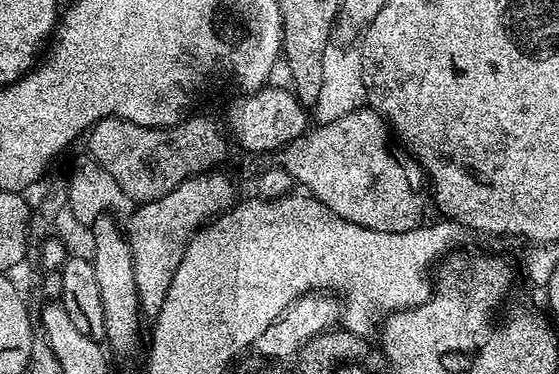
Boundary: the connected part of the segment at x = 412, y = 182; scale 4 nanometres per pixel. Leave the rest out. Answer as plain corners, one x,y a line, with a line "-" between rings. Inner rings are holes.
362,106
343,118
308,129
299,139
282,149
279,162
299,186
305,186
310,195
340,217
380,232
406,232
422,225
423,214
429,203
429,188
421,164
410,156
401,160
393,152
391,142
393,136
385,117
368,106

